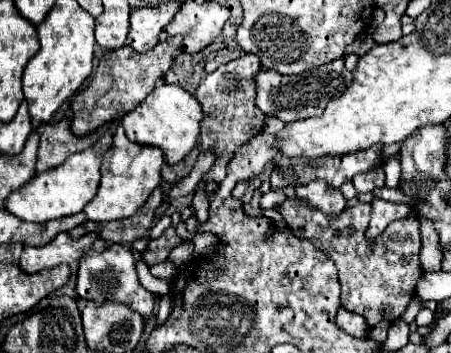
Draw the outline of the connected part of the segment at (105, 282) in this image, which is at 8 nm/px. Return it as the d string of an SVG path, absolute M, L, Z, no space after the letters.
M96 239L94 245L90 247L90 251L80 259L78 275L76 275L76 293L86 301L94 301L96 305L102 305L106 301L124 303L130 309L134 309L136 313L140 313L144 321L148 321L154 315L152 311L154 311L154 303L158 299L154 293L148 293L140 285L134 253L126 245L118 245L118 243L110 243L110 241L102 241L102 239Z

